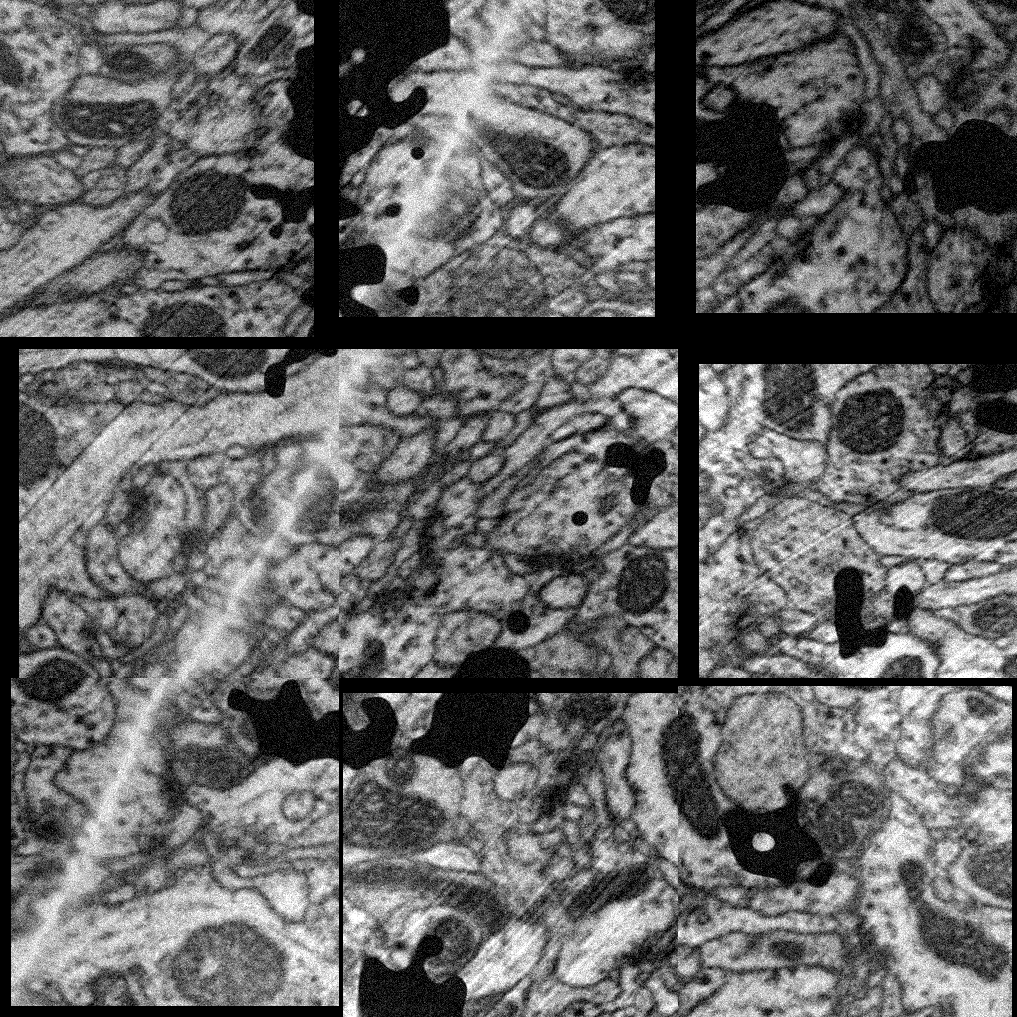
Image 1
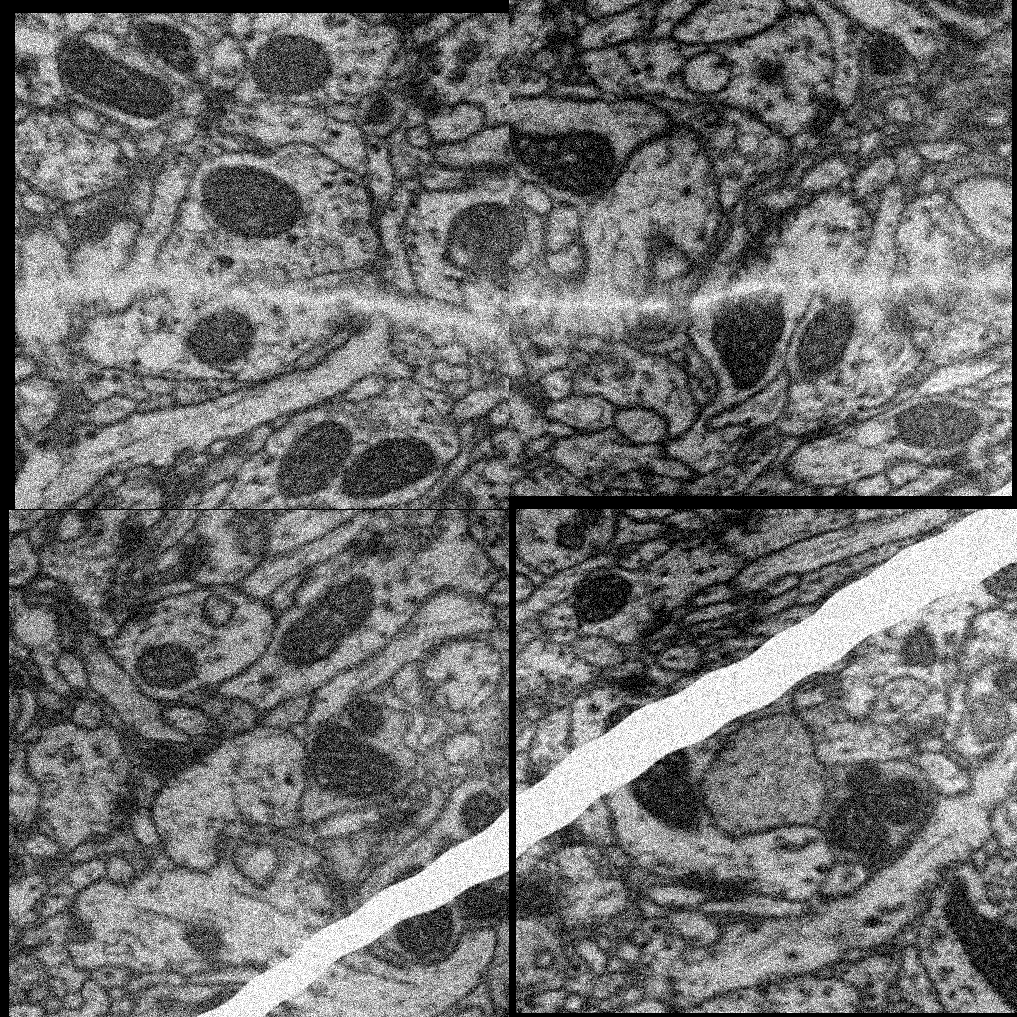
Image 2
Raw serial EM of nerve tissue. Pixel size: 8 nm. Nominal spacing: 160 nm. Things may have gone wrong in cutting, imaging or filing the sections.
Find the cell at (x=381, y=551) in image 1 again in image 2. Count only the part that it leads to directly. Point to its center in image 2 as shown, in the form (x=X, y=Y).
(x=270, y=573)

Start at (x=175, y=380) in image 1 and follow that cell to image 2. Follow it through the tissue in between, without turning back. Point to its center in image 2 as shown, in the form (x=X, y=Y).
(x=186, y=393)

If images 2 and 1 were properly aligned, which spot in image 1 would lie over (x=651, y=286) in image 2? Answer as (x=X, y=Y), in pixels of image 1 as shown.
(x=614, y=262)

